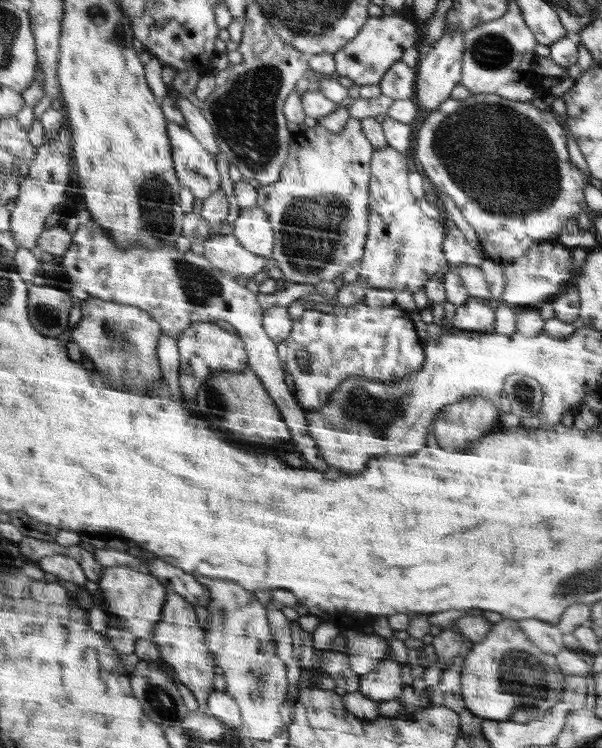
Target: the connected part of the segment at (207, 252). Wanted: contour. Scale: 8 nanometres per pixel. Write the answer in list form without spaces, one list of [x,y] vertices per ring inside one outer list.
[[[215,234],[204,242],[203,254],[215,267],[233,277],[252,277],[265,270],[270,256],[246,250],[233,235]]]

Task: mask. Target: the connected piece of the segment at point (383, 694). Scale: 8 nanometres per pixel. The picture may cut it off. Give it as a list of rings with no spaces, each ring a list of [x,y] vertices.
[[[392,659],[382,660],[376,672],[362,675],[359,682],[359,692],[376,702],[398,700],[402,688],[404,682],[400,676],[400,664]]]

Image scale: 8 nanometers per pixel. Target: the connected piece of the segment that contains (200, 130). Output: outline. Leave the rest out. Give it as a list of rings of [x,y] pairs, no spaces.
[[[187,96],[176,97],[175,101],[185,118],[185,126],[202,142],[202,146],[206,146],[206,150],[216,160],[216,153],[220,150],[216,143],[217,140],[215,139],[212,126],[209,125],[202,112],[198,110],[196,104],[188,101]]]

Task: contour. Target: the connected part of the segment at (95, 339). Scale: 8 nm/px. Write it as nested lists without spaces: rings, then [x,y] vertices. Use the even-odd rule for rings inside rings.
[[[98,300],[100,304],[88,304],[88,318],[83,316],[81,320],[69,330],[69,339],[78,344],[82,355],[86,355],[96,369],[98,369],[112,386],[126,388],[128,393],[134,392],[138,396],[146,396],[152,392],[151,386],[154,386],[160,378],[160,366],[156,358],[156,346],[160,338],[160,323],[148,314],[145,310],[137,306],[116,304],[116,302]]]

